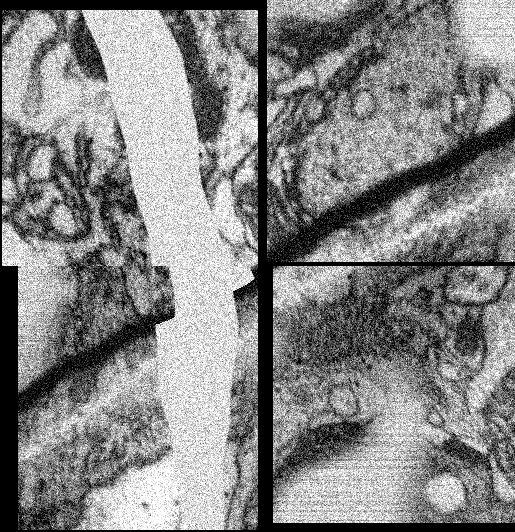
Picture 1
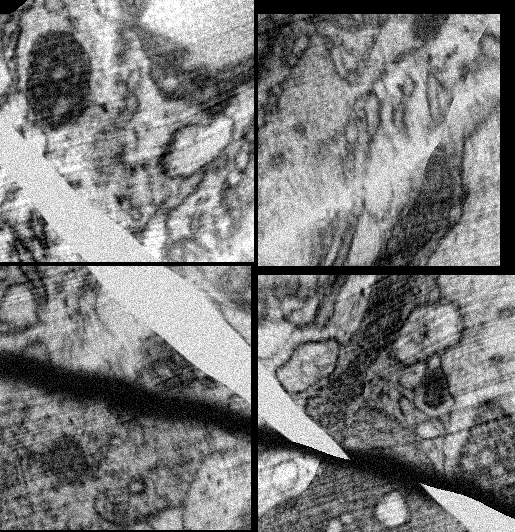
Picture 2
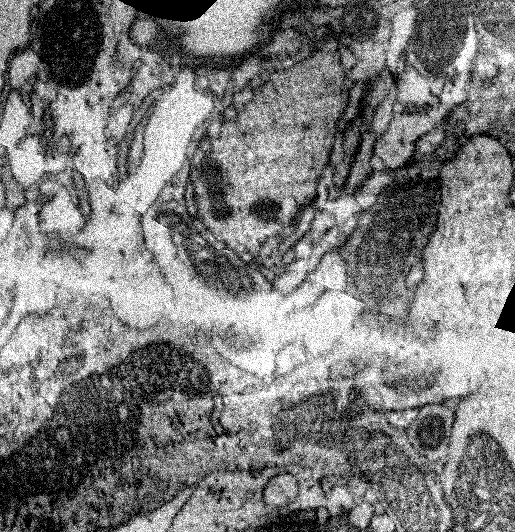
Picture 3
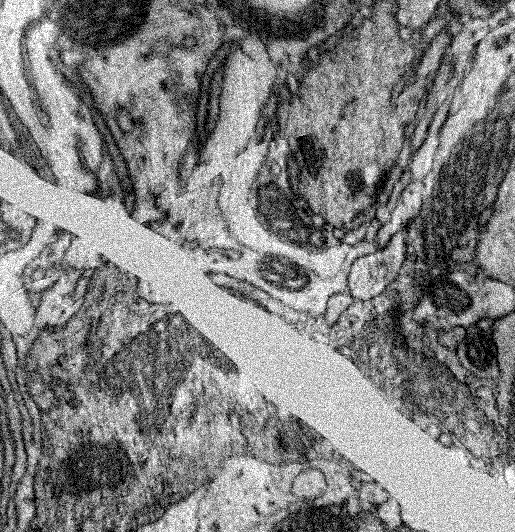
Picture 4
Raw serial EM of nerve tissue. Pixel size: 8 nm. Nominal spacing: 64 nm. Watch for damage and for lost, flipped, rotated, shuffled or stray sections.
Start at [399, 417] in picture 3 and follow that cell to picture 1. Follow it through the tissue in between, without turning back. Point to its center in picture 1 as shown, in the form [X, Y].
[453, 314]

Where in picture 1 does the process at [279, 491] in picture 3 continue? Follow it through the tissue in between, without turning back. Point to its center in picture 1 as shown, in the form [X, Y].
[343, 402]

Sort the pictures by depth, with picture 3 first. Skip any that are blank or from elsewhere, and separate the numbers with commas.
3, 4, 2, 1

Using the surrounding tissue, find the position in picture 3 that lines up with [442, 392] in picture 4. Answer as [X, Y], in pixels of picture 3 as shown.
[385, 467]

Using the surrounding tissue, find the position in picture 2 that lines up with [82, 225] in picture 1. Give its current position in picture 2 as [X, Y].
[38, 314]

